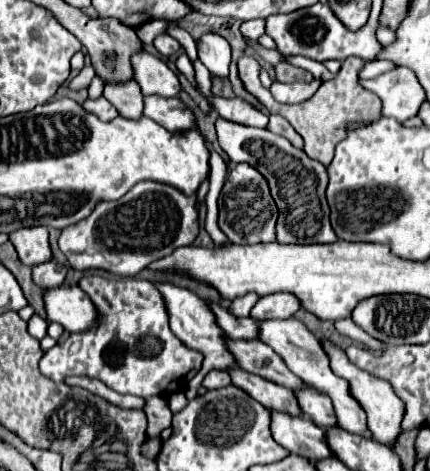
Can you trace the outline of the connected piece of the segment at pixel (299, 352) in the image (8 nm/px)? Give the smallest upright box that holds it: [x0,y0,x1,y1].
[260,319,370,437]

